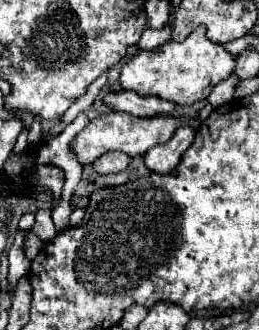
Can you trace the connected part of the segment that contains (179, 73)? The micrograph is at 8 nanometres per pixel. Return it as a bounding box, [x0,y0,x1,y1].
[121,26,235,106]

